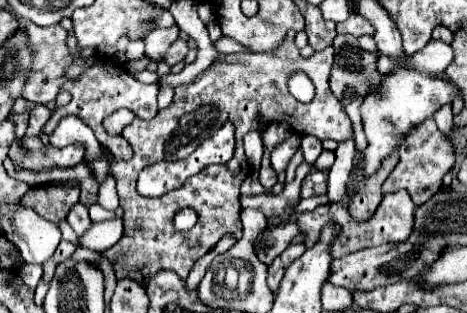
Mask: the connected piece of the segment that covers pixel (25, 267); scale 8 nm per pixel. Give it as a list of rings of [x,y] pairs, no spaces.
[[[23,263],[18,270],[21,280],[31,289],[35,289],[40,281],[43,269],[39,265]]]

